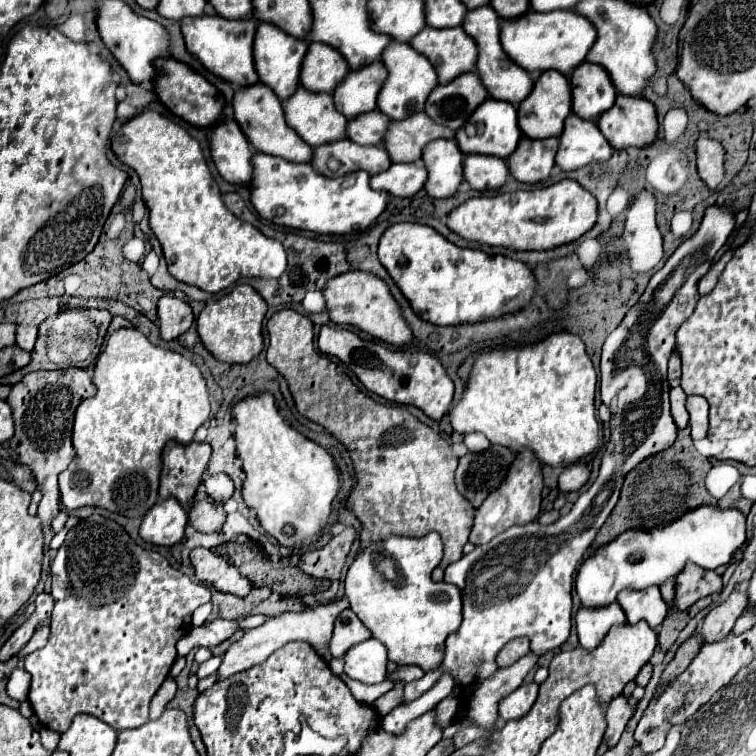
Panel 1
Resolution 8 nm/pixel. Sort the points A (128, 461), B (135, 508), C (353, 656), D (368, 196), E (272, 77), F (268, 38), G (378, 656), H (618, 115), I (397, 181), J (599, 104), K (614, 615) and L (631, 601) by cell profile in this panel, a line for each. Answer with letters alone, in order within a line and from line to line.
A B
C G
D
E F
H
I
J
K
L

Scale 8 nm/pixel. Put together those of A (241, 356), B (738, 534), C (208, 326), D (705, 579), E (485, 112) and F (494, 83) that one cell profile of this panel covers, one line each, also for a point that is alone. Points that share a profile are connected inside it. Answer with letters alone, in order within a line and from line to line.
A C
B
D
E
F

